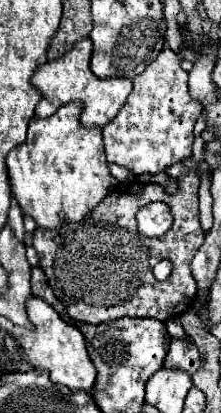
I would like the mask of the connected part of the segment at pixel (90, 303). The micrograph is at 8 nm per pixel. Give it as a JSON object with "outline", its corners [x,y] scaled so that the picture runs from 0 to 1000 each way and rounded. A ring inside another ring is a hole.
{"outline":[[[842,419],[796,433],[805,462],[751,467],[733,448],[715,443],[624,443],[624,438],[570,438],[543,443],[462,492],[425,501],[425,511],[371,535],[371,540],[290,540],[262,554],[190,554],[172,550],[154,559],[154,603],[181,627],[181,646],[208,661],[208,676],[244,705],[244,714],[281,729],[308,763],[335,777],[452,787],[471,777],[516,777],[543,768],[643,768],[643,772],[715,772],[760,777],[787,763],[824,763],[860,748],[860,738],[887,724],[887,676],[860,656],[860,632],[887,617],[896,598],[923,588],[923,564],[896,540],[896,448],[905,429],[887,419]],[[679,487],[742,487],[769,501],[769,516],[787,525],[787,540],[769,559],[733,574],[661,574],[624,559],[615,545],[615,516],[633,501],[670,496]],[[724,627],[778,632],[778,661],[751,680],[706,680],[688,666],[688,646]]]}

